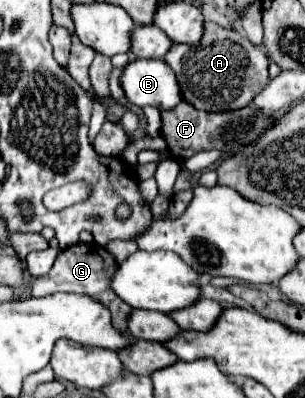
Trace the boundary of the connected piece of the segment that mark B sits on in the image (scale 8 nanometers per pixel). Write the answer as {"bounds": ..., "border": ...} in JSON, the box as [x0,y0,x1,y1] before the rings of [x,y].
{"bounds":[121,61,181,109],"border":[[[129,61],[121,73],[121,89],[125,97],[137,107],[173,109],[181,103],[181,91],[175,73],[165,61]]]}

